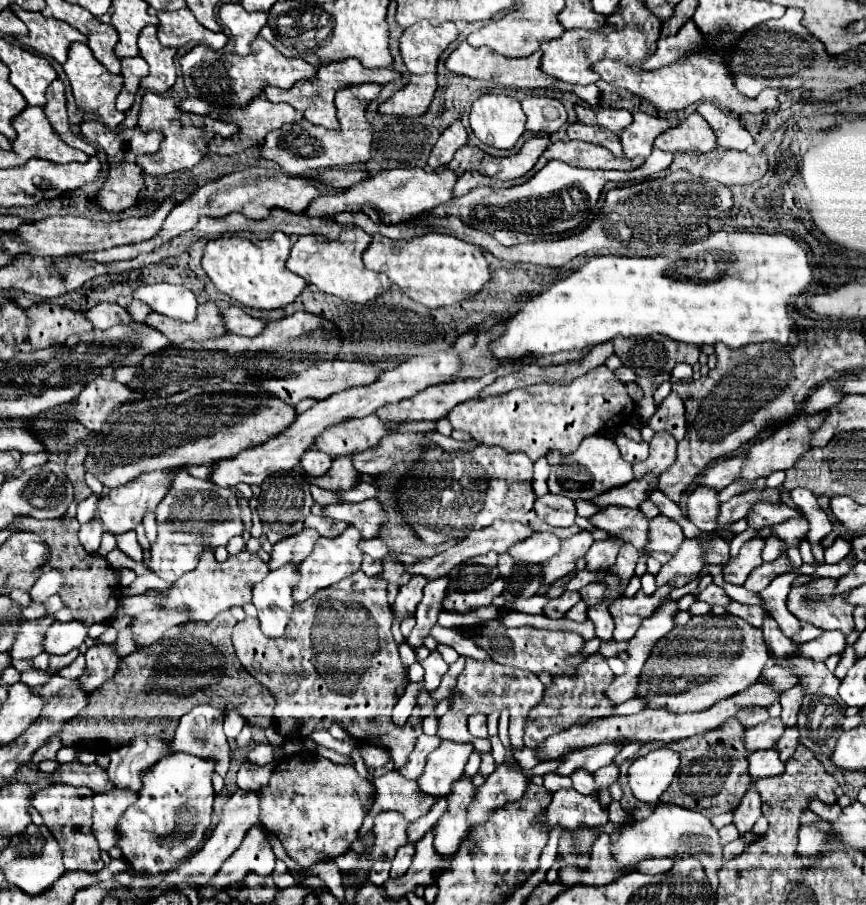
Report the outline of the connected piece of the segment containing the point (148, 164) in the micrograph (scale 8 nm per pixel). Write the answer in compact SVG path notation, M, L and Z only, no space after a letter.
M146 93L142 97L138 127L144 132L164 131L166 133L158 153L138 159L144 173L148 173L148 175L168 175L172 171L182 171L182 169L190 169L190 167L198 165L202 161L202 157L208 153L208 143L213 137L213 132L209 128L196 127L190 119L186 119L186 115L180 111L180 107L172 97L156 95L156 93Z

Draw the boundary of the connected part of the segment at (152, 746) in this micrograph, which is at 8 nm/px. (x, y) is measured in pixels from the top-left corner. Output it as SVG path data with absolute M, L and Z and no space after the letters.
M136 737L130 745L110 751L112 761L110 761L110 767L108 767L108 777L110 777L112 785L118 787L118 789L138 791L138 785L142 785L138 781L138 777L142 775L142 769L148 769L150 765L154 765L166 753L168 753L168 743L164 739L160 739L160 737Z

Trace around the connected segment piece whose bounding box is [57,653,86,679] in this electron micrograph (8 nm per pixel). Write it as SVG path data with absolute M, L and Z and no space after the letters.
M80 653L70 665L60 669L57 673L68 679L77 679L84 672L85 666L84 654Z

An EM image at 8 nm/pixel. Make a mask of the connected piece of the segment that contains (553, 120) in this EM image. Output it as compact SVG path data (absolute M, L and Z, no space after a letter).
M528 97L522 101L522 109L528 117L528 131L558 131L566 123L566 109L552 97Z

